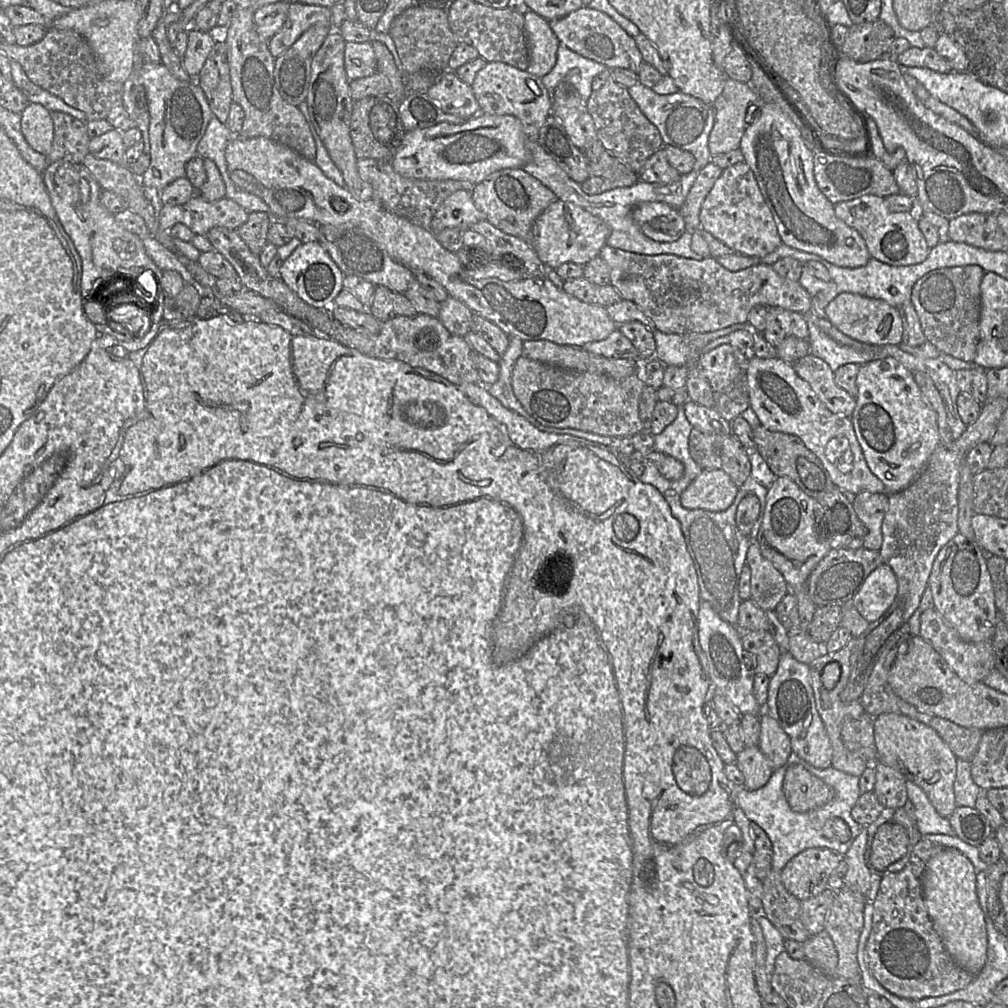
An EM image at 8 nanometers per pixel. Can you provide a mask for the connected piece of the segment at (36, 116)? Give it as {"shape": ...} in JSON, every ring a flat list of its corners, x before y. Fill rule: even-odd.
{"shape":[[29,103,21,113,21,130,28,144,47,156,54,138,53,119,49,110,40,103]]}

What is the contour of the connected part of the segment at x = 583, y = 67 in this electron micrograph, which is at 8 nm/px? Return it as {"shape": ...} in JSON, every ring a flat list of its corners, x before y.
{"shape":[[560,44,557,50,557,60,553,69,541,77,542,83,551,95,554,88,562,81,572,84,587,102,592,94,592,81,602,71,608,69,605,65,587,59]]}

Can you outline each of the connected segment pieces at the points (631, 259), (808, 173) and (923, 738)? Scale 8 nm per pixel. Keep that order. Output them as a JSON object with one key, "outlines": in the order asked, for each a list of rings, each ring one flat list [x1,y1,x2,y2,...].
{"outlines":[[[608,245,602,247,598,257,609,266,610,285,619,292,622,299,635,303,654,323,655,328,665,334,707,333,734,324,743,324,747,322,750,310,757,305,780,307,802,314,809,313,812,305,810,294,798,281,782,278,771,265,763,263,732,272,721,266,712,256,694,260,674,254,643,255]],[[760,101,759,105,757,106,757,110,757,114,752,117,752,109,750,122,741,138,739,149,744,156,744,161,749,165,754,173,763,199,772,213,782,244,803,252,816,254,826,261,843,268,858,268,861,266,865,266,871,259,865,240,856,229,848,226,844,221,842,221,835,215,834,204,827,199,827,197,820,191,819,187,817,186,814,177,814,151,806,144,798,127,792,122,789,117,787,117,778,107,774,105]],[[884,713,874,718,874,737,879,762,900,772,919,786,937,813,949,818,957,807,954,794,957,757,930,726,898,713]]]}

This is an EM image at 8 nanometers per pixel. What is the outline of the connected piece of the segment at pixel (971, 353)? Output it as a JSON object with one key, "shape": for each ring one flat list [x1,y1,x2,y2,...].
{"shape":[[979,265,940,268,925,274,914,284,910,302,927,341,940,353,974,362,980,335,980,286,984,274,985,271]]}

